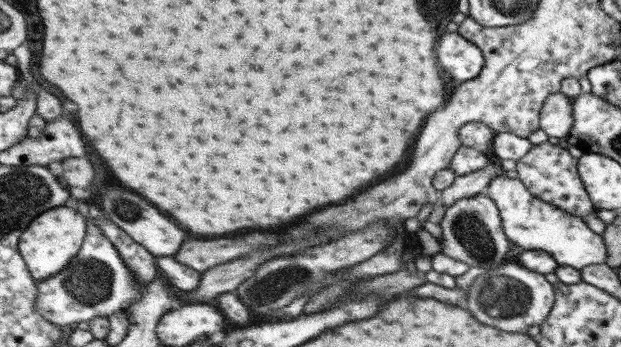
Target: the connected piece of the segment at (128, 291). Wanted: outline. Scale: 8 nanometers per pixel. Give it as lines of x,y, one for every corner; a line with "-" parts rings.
73,199
77,211
82,212
89,223
88,232
82,250
78,257
73,257
71,263
52,278
37,285
37,304
35,309
49,321
60,326
73,325
81,321
91,321
95,317
109,318
122,311
128,311
146,294
146,285
139,284
135,279
134,271
122,258
115,244
106,236
106,233
93,221
89,215
89,202
85,199

